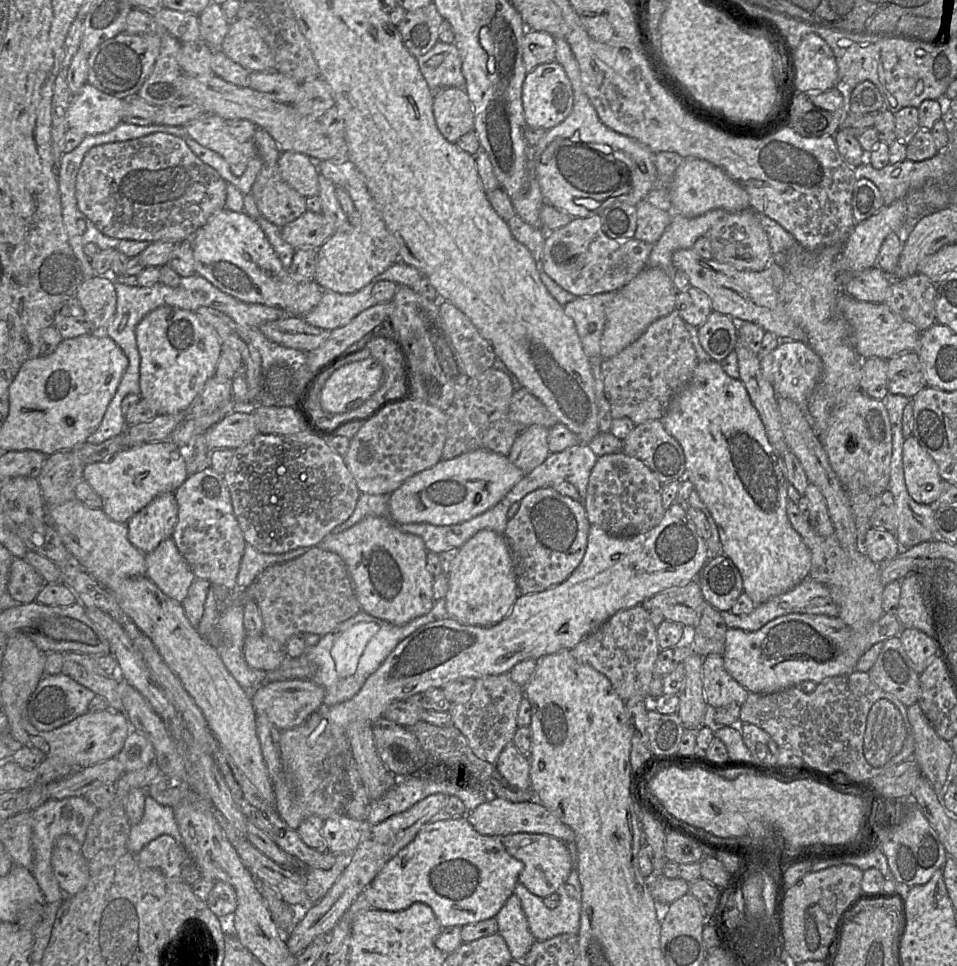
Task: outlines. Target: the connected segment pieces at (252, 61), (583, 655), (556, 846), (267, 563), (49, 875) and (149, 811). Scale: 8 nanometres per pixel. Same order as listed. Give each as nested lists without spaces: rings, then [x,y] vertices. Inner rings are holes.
[[[244,19],[230,22],[221,52],[249,72],[265,72],[275,69],[273,54],[258,30]]]
[[[642,605],[618,611],[570,651],[578,662],[604,674],[624,704],[632,697],[648,698],[660,648],[656,627],[650,620],[649,611]]]
[[[514,833],[502,836],[501,841],[507,852],[524,864],[518,882],[531,893],[545,898],[555,893],[567,881],[572,869],[572,860],[562,840],[547,834]]]
[[[246,543],[236,579],[237,589],[247,588],[266,568],[299,558],[306,550],[301,547],[282,554],[266,554]]]
[[[71,796],[63,799],[48,799],[32,811],[33,816],[33,856],[32,874],[36,879],[46,903],[63,902],[65,894],[60,889],[52,866],[52,851],[56,840],[64,834],[73,836],[81,844],[84,842],[87,829],[99,809],[82,796]]]
[[[146,795],[143,817],[138,824],[130,827],[128,851],[136,854],[148,843],[162,835],[169,835],[178,844],[183,844],[173,808],[162,805],[151,796]]]

